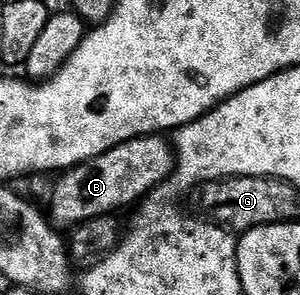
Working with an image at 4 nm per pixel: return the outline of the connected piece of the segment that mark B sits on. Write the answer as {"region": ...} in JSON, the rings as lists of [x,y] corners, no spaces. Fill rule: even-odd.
{"region":[[[164,135],[140,136],[123,142],[94,160],[77,164],[60,173],[53,197],[49,200],[47,215],[54,225],[76,226],[96,216],[116,213],[116,208],[136,205],[145,199],[153,189],[169,179],[175,163],[175,148]],[[66,208],[66,212],[64,212]]]}

